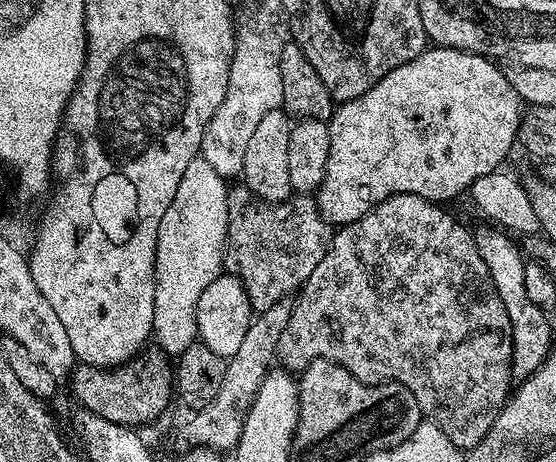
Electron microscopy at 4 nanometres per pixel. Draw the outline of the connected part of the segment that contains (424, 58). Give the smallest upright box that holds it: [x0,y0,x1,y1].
[316,46,524,225]

